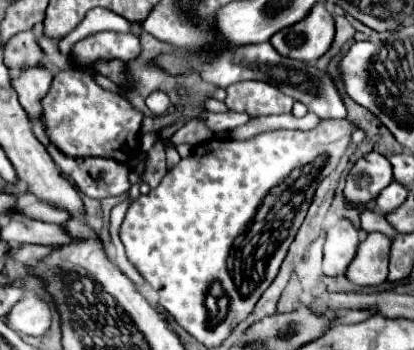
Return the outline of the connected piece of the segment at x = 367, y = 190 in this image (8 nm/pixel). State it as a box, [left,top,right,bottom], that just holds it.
[345,153,393,205]

